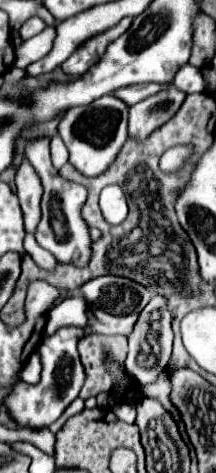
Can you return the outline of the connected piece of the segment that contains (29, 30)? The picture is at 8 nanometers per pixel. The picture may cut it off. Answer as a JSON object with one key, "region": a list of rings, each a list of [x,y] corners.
{"region":[[[34,16],[34,18],[28,18],[28,20],[22,24],[22,28],[20,28],[20,36],[22,36],[24,40],[28,40],[28,38],[40,34],[44,28],[46,28],[46,24],[44,24],[38,16]]]}

